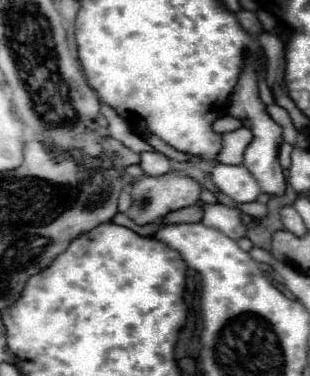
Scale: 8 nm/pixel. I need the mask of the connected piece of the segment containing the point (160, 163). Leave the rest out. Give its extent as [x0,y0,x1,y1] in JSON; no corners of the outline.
[141,151,171,175]

